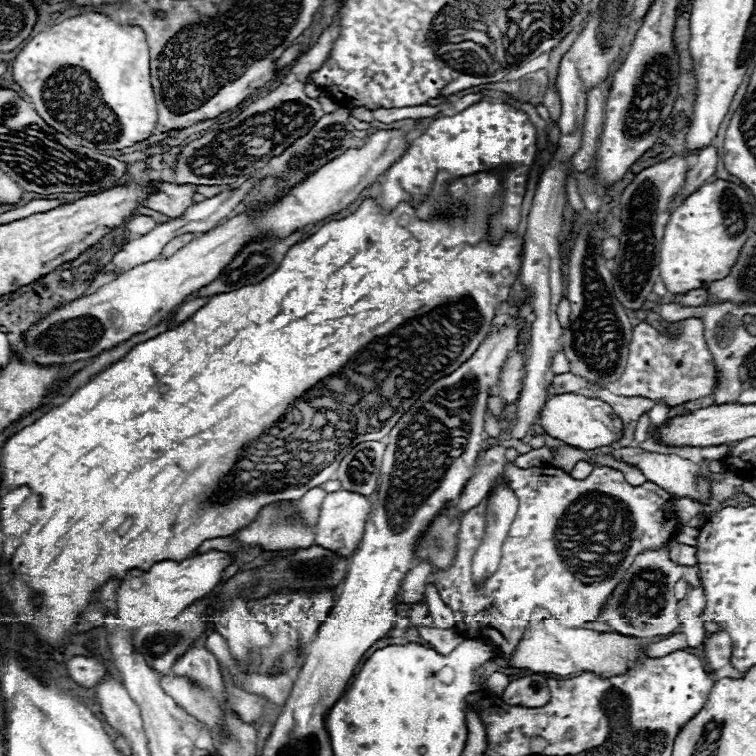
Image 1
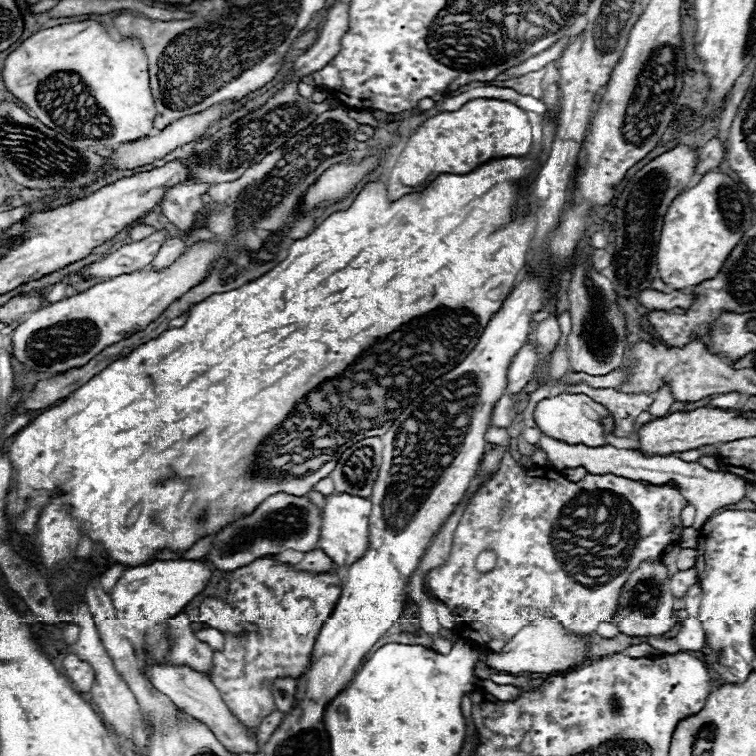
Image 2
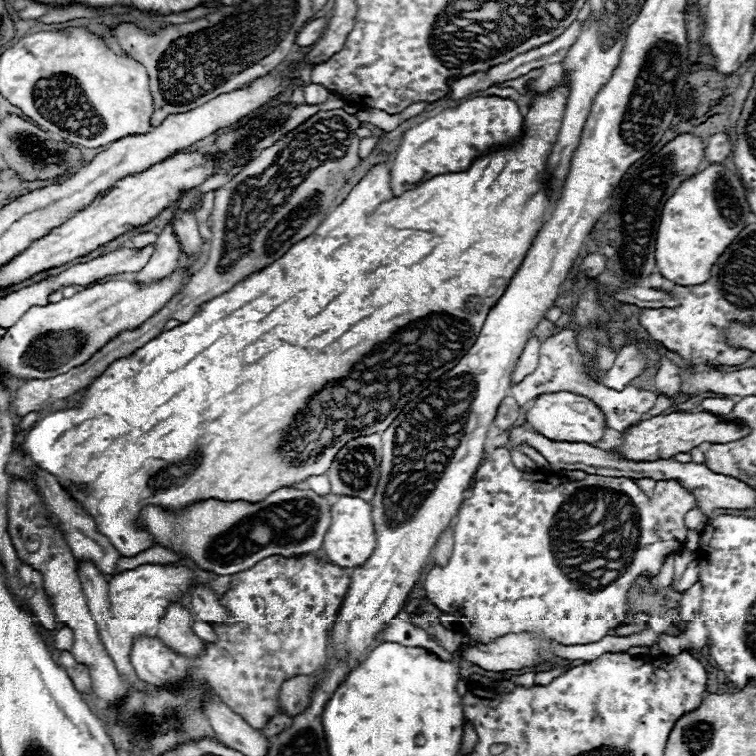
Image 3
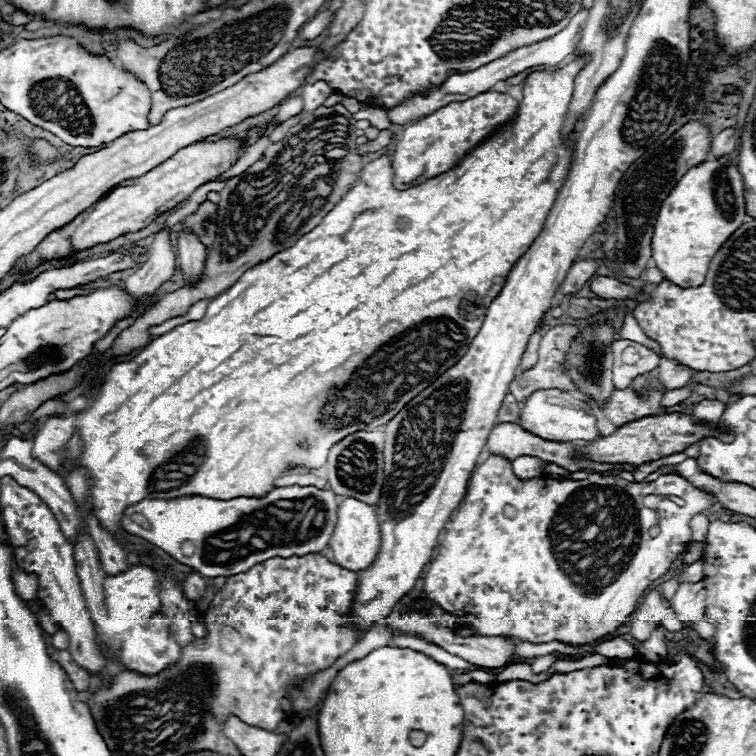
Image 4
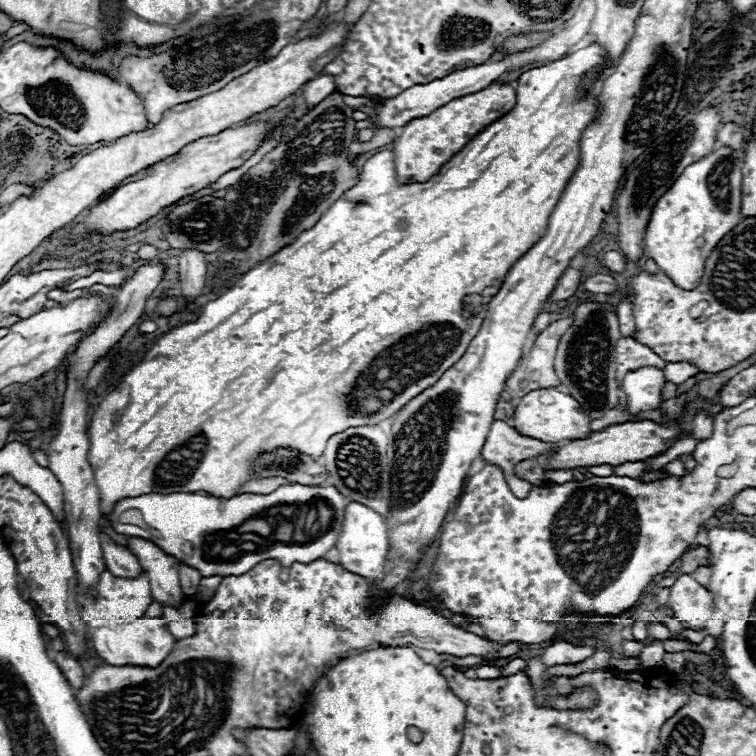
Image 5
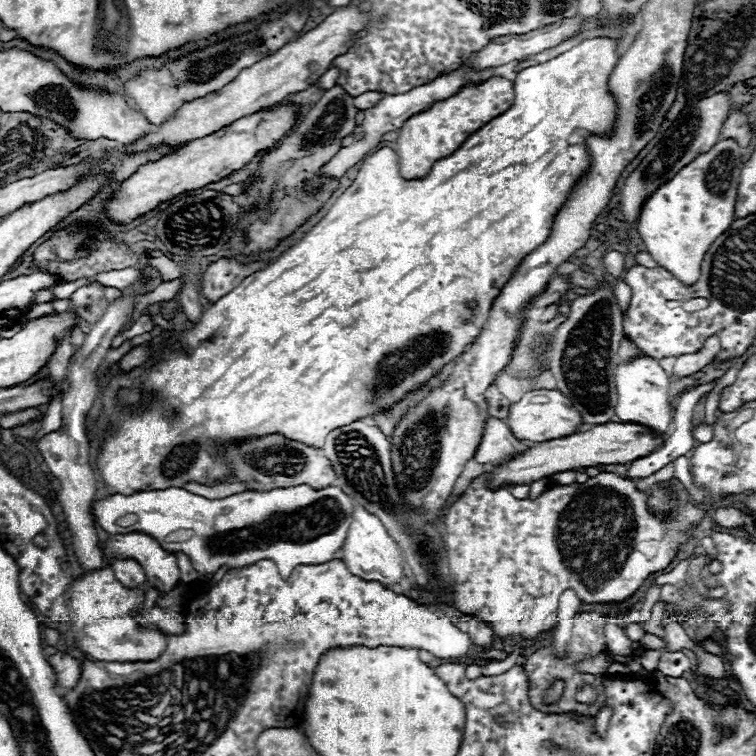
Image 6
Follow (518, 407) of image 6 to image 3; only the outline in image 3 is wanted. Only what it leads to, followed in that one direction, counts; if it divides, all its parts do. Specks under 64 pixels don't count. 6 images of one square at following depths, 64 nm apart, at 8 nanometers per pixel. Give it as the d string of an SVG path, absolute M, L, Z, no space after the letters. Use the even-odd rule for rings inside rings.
M572 392L542 394L526 412L526 420L538 434L550 436L550 440L582 440L586 444L600 442L606 428L604 412L590 398Z

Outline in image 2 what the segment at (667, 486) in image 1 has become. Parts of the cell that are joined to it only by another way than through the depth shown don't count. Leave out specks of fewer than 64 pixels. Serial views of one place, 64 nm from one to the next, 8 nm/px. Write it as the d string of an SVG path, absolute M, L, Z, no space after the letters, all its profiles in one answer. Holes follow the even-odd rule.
M544 436L538 440L538 448L542 448L548 454L550 466L556 470L562 468L576 468L584 466L588 472L618 472L618 476L626 476L630 480L644 480L650 484L668 484L674 486L690 504L696 506L695 523L693 527L701 530L714 510L744 500L746 496L746 482L734 474L728 472L710 472L698 462L684 462L674 454L668 456L644 456L638 450L626 450L626 448L614 448L614 446L600 446L600 448L588 448L588 446L574 446L560 440L554 440L550 436Z

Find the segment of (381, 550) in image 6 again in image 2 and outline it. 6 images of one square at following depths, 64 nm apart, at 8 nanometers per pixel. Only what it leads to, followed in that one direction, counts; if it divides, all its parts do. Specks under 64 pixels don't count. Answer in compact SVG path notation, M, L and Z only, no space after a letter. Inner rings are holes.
M334 492L334 494L326 496L318 546L328 556L334 556L334 560L338 560L338 564L350 566L368 548L368 516L370 516L370 500L368 498L352 496L346 492Z

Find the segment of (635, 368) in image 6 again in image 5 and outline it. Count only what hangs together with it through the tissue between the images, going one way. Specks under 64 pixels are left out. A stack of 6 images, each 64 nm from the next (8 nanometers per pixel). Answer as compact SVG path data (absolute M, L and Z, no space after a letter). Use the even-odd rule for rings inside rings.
M640 368L624 376L622 394L628 400L628 410L642 418L652 410L660 410L662 406L662 388L664 374L660 368Z

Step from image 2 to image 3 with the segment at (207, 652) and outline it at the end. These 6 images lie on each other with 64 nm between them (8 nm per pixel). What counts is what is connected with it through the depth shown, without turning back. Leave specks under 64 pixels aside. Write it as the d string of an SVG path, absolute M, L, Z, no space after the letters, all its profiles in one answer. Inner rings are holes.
M172 604L166 618L162 620L162 624L160 624L160 640L170 650L174 650L176 654L182 654L186 658L196 658L206 648L206 642L200 640L192 632L192 616L190 616L190 612L180 604Z

